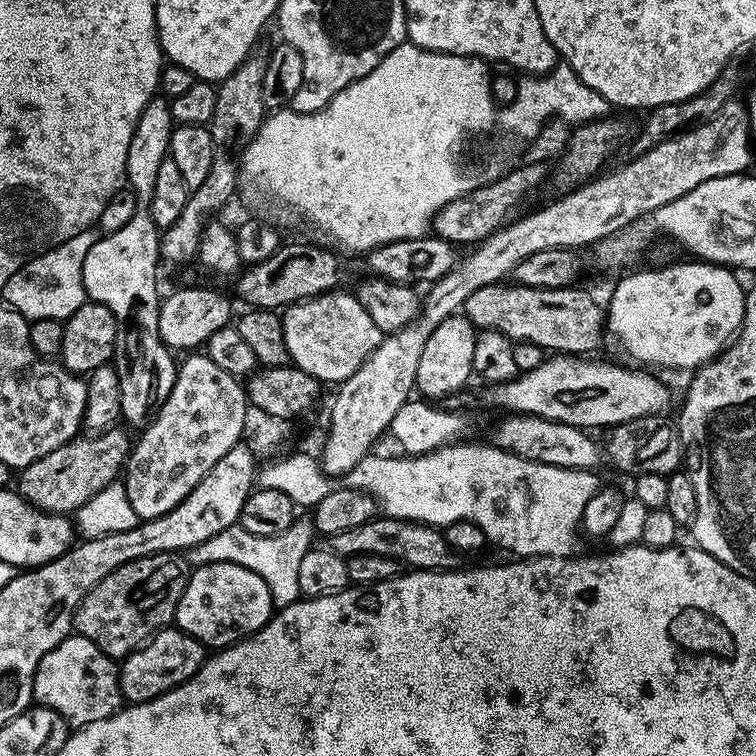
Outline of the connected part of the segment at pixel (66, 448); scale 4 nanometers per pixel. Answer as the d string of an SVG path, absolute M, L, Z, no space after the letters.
M120 426L95 434L80 434L75 440L58 446L58 450L50 450L50 454L30 462L30 466L19 469L18 472L21 498L44 512L77 513L100 490L117 483L130 455L130 439L128 440L127 434L129 435Z

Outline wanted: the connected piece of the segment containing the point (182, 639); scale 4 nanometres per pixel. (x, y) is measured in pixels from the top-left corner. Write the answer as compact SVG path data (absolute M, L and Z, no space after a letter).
M162 628L151 640L141 644L119 661L120 695L125 701L134 704L160 696L189 680L204 665L205 659L206 648L200 641L186 634L181 628Z

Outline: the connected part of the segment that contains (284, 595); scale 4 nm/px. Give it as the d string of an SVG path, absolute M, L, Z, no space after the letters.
M297 520L288 530L276 536L254 535L237 522L221 533L214 534L214 537L208 538L198 547L187 549L186 559L191 567L210 565L214 562L230 562L254 570L267 583L273 607L279 610L301 597L298 586L299 564L302 563L303 555L313 547L312 536L314 537L314 526L308 520Z

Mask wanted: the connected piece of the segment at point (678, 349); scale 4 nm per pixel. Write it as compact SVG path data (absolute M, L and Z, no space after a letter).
M692 263L696 264L668 264L649 272L632 272L617 282L612 301L606 304L606 328L624 347L632 359L629 361L653 369L695 370L715 360L740 331L746 292L740 289L739 275L731 267Z

